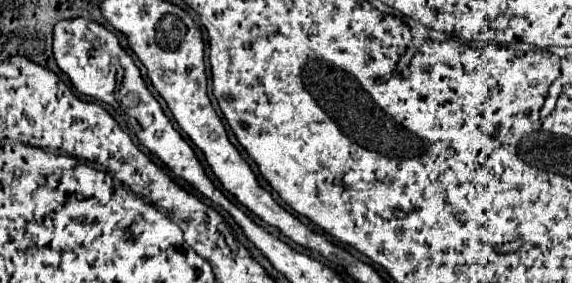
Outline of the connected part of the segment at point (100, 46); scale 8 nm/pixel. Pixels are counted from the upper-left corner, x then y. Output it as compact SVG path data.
M71 18L61 20L53 30L53 56L57 66L69 76L75 90L83 96L107 102L115 108L115 86L117 86L117 70L111 64L113 56L117 58L131 58L125 48L121 46L119 38L107 30L105 26L87 20L87 18Z

